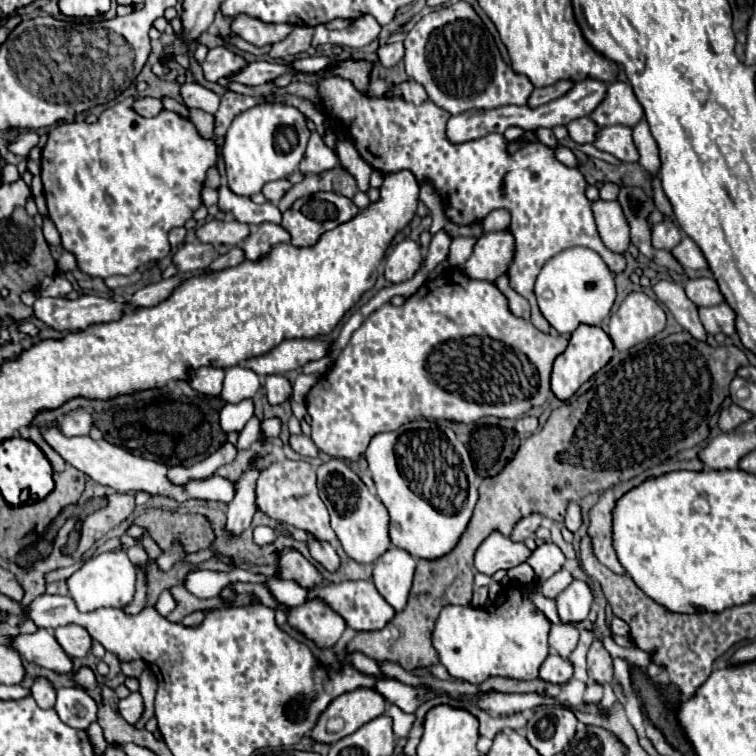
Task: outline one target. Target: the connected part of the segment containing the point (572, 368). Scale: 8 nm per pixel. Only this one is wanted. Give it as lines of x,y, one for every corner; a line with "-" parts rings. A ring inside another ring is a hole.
580,324
574,330
568,348
554,362
554,370
552,370
552,392
562,402
568,400
586,380
590,380
600,368
604,368
610,362
612,354
614,354
612,340
610,340
610,336
602,328
588,326
588,324

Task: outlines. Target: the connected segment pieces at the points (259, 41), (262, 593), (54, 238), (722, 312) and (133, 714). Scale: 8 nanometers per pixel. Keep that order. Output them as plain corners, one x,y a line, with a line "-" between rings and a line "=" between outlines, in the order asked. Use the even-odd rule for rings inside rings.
238,16
232,22
232,32
236,32
246,42
262,48
268,44
276,44
292,32
290,24
266,24
252,16
=
234,582
231,584
231,586
234,588
236,594
244,593
240,592
238,588
244,588
246,592
256,592
262,604
266,604
266,606
268,606
268,608
272,608
272,610
282,610
282,608
280,608
280,604
278,604
278,602
272,598
272,594
270,594
270,592
268,592
268,590
266,590
266,588
260,584
=
44,216
44,226
42,226
42,230
44,230
44,238
48,240
48,244
60,246
60,236
58,236
58,232
56,232
56,226
52,224
52,220
50,220
48,216
=
722,302
722,304
716,304
716,306
710,306
710,308
700,308
700,320
706,328
708,334
718,334
718,332
724,332
726,336
734,334
736,332
736,314
734,310
=
134,692
134,694
130,694
128,698
120,700
118,708
120,708
120,714
122,714
122,718
124,718
128,724
136,724
136,722
138,722
138,718
142,716
142,710
144,710
140,692

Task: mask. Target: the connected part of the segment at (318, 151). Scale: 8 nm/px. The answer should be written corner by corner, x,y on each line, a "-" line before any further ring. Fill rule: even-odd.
306,117
306,123
310,130
310,140
308,140
304,160
300,162
300,172
302,174
320,174
324,170
336,168
340,164
338,156
320,140
320,134
316,132
315,124
308,117

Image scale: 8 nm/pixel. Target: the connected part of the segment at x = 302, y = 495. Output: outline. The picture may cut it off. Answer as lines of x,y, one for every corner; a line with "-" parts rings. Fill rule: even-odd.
280,460
264,468
256,480
256,506
270,518
286,522
294,528
308,530
320,542
330,542
338,548
338,538
330,528
330,516
324,502
318,496
316,470
304,460

